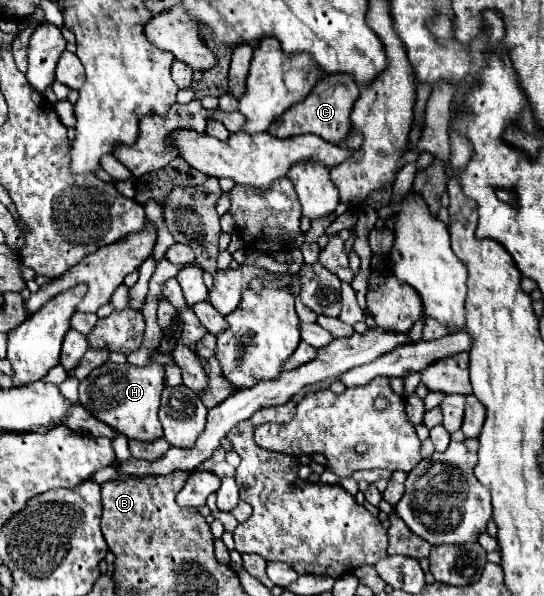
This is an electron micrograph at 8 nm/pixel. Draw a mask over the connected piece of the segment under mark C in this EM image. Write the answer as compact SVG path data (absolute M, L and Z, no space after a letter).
M342 73L324 75L322 79L318 79L318 83L314 85L312 93L304 101L300 101L294 107L290 107L278 121L274 121L270 125L268 133L272 137L280 137L280 139L312 133L312 135L322 137L328 143L338 145L350 133L350 111L352 111L356 99L358 99L358 95L360 95L360 89L354 83L352 75L346 75L346 73L344 75Z

